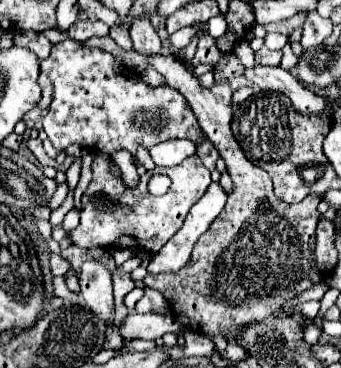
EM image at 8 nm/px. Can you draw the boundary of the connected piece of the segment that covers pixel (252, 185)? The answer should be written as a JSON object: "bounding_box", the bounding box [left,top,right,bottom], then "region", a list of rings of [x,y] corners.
{"bounding_box":[79,36,325,344],"region":[[[111,36],[89,38],[79,44],[109,52],[131,70],[145,72],[145,66],[151,64],[161,72],[167,84],[189,102],[199,126],[219,150],[231,174],[233,192],[223,212],[197,240],[189,264],[175,274],[147,274],[143,280],[145,286],[159,290],[167,298],[175,320],[181,320],[187,330],[205,336],[223,336],[229,344],[237,344],[249,324],[273,316],[287,300],[325,282],[325,276],[315,266],[315,230],[321,220],[317,204],[321,196],[311,194],[311,198],[299,204],[287,204],[273,194],[269,174],[245,158],[231,134],[231,84],[227,80],[221,80],[213,88],[201,88],[199,80],[173,54],[163,52],[147,58],[135,50],[123,50]]]}

